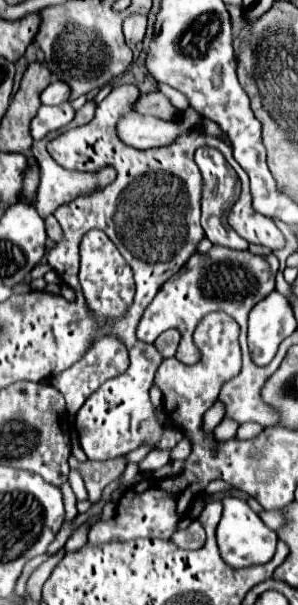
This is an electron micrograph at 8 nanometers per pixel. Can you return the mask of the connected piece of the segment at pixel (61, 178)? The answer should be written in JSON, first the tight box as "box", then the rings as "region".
{"box":[33,139,117,217],"region":[[[39,139],[39,141],[33,143],[33,155],[35,155],[35,159],[37,159],[39,167],[41,167],[41,185],[39,185],[39,193],[37,193],[37,201],[35,201],[35,209],[37,209],[37,213],[39,213],[41,217],[51,215],[59,205],[69,203],[69,201],[75,199],[77,195],[89,195],[89,193],[93,193],[93,191],[97,191],[97,189],[107,187],[107,185],[113,183],[115,177],[117,177],[117,171],[115,171],[113,167],[105,167],[105,169],[101,169],[101,171],[97,171],[97,173],[81,173],[81,171],[63,169],[63,167],[59,167],[59,165],[51,159],[51,155],[49,155],[47,149],[45,149],[45,145],[47,145],[45,139]]]}

